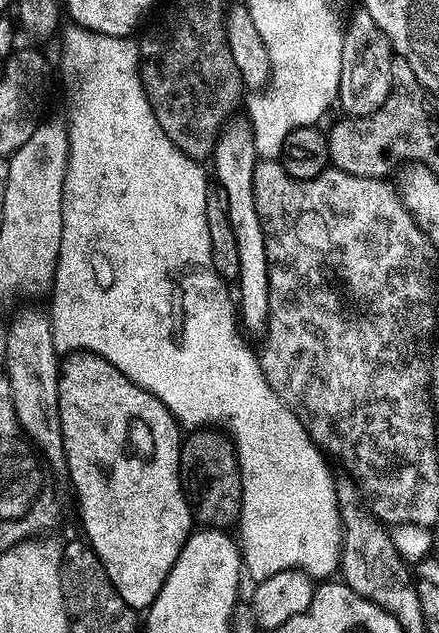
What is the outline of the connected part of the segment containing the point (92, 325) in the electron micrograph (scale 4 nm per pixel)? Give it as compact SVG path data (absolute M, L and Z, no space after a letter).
M71 24L67 31L64 29L63 34L63 82L67 85L67 118L65 117L65 125L67 127L67 139L69 140L69 160L67 161L67 175L65 176L65 184L63 185L63 199L61 200L61 216L63 223L61 224L61 252L57 260L57 272L55 273L55 285L51 287L49 301L51 301L51 310L49 309L49 317L51 320L51 331L53 332L53 348L55 353L60 356L66 356L77 350L90 350L94 354L100 354L105 360L109 360L111 364L116 366L119 371L129 380L133 380L133 384L137 384L141 388L145 388L150 394L155 394L157 400L161 400L161 404L165 404L165 408L169 408L169 412L174 416L175 421L183 428L223 428L229 435L232 442L235 443L235 455L239 457L239 471L241 472L241 480L243 481L243 496L245 501L241 504L241 512L237 523L237 542L241 547L241 566L247 574L252 578L252 583L258 584L264 582L269 576L273 576L277 572L285 572L286 570L301 570L303 573L311 577L312 580L327 580L332 577L331 574L340 569L341 555L343 552L343 524L339 518L339 500L335 491L336 475L331 474L331 470L327 467L328 459L322 450L316 446L314 440L309 436L309 432L301 424L301 420L297 415L289 409L287 405L280 400L277 392L273 392L273 388L269 388L269 380L265 380L263 369L259 366L259 355L253 349L247 347L247 342L243 339L243 334L239 331L240 315L237 313L237 302L233 297L228 283L222 278L213 262L213 248L209 244L209 220L205 220L205 200L207 199L207 188L209 185L209 174L206 170L202 170L200 163L196 159L187 157L184 150L180 150L175 145L175 141L167 135L161 128L161 124L157 120L157 116L151 107L151 101L147 98L147 93L143 87L143 78L139 75L139 67L141 59L139 56L139 44L134 37L124 36L121 34L109 35L102 34L96 30L87 30L86 27Z

